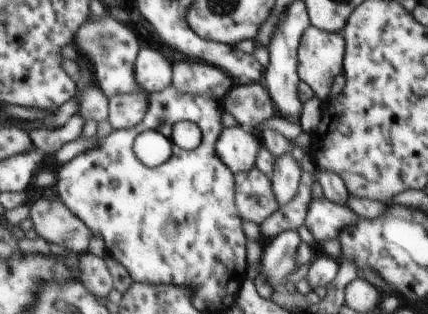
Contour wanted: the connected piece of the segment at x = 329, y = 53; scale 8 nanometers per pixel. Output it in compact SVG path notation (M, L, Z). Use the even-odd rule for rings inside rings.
M313 24L305 29L298 47L298 76L324 101L331 85L344 69L345 40L341 33L331 33Z

